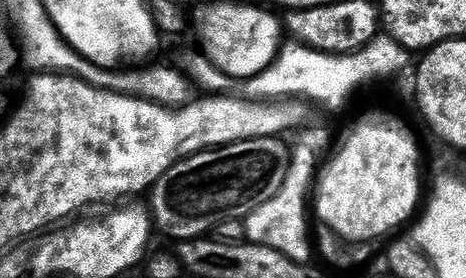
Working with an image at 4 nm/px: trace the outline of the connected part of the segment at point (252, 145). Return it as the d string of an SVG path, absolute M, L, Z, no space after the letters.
M264 137L263 139L240 141L230 145L220 145L218 149L207 149L203 153L195 153L192 157L186 157L185 160L177 162L157 180L157 184L151 190L151 196L153 196L151 217L156 228L158 230L162 229L169 237L177 237L178 242L191 241L193 238L204 238L206 235L212 234L217 226L222 225L225 221L242 220L248 217L251 211L255 211L255 207L263 207L263 203L267 203L267 199L275 199L275 195L279 195L279 191L283 187L283 179L287 179L287 171L291 160L291 152L289 153L288 147L283 142L284 140L281 137Z

